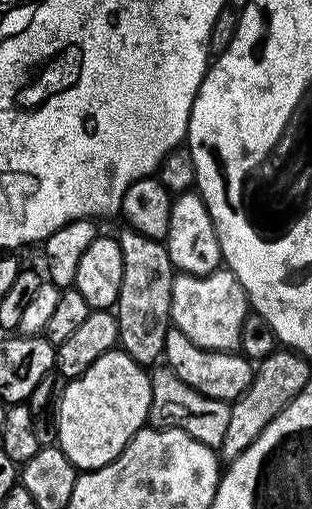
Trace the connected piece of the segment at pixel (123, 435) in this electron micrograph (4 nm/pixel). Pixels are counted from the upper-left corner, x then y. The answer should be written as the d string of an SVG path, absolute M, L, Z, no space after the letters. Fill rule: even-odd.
M115 349L104 353L100 361L92 361L92 365L88 365L83 375L67 382L56 408L56 446L65 453L74 467L82 471L93 471L95 467L102 467L124 450L134 434L147 426L149 419L146 418L152 415L154 394L150 388L150 375L142 371L145 371L143 364L137 363L127 351Z

